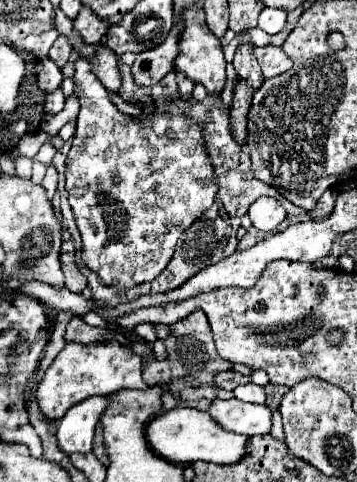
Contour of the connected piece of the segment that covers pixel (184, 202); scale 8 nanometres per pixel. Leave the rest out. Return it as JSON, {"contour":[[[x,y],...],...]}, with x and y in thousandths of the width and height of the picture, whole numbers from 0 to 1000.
{"contour":[[[216,112],[204,137],[210,199],[221,203],[227,228],[188,324],[182,394],[193,402],[193,423],[210,440],[210,461],[232,498],[232,544],[277,568],[289,589],[367,598],[395,585],[423,585],[479,539],[501,485],[597,423],[608,402],[597,344],[569,311],[563,261],[513,237],[445,237],[434,245],[406,241],[401,249],[378,253],[367,241],[350,241],[322,224],[300,199],[300,187],[261,154],[255,129],[232,112]]]}

